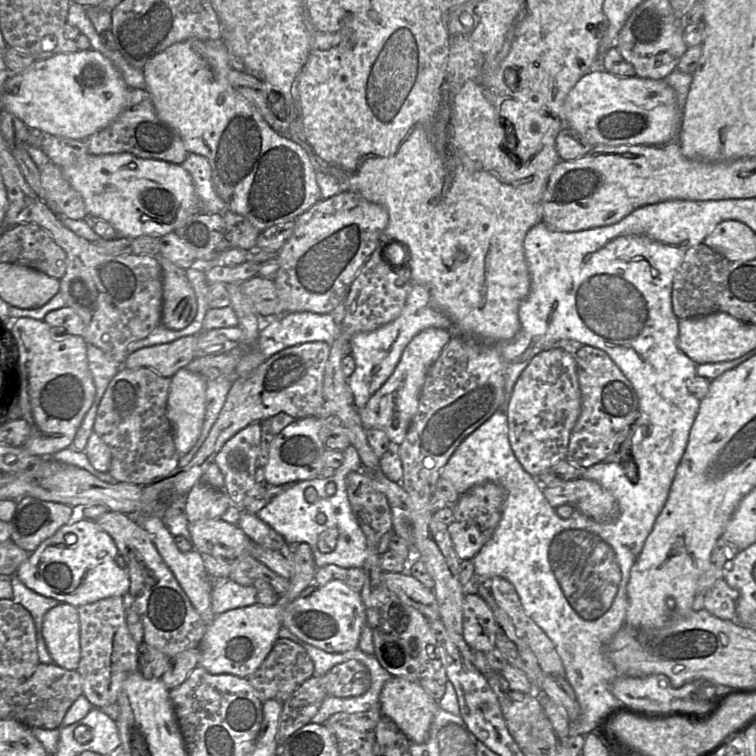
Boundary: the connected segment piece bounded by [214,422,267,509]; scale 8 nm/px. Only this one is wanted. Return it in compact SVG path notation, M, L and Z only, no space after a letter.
M260 422L251 423L234 436L232 436L216 455L214 462L220 468L225 484L224 491L230 498L232 504L243 509L243 502L250 497L262 499L265 497L267 486L260 485L255 481L257 470L257 458L261 442Z

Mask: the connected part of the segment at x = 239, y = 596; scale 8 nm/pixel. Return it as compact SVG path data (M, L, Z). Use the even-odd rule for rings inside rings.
M214 579L212 611L218 616L228 610L251 606L257 603L257 594L254 586L243 586L231 579Z

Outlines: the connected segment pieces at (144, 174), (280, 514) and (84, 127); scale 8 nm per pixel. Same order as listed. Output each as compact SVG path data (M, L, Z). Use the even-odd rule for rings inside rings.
M128 152L89 154L72 166L60 167L69 184L81 194L89 218L108 222L121 237L162 237L174 232L189 217L201 212L191 175L179 164L158 159L144 159Z
M351 444L343 451L343 463L335 469L333 476L294 483L285 492L273 497L256 515L279 533L289 545L307 543L312 550L318 569L326 565L336 565L344 569L363 568L368 557L367 541L353 514L346 488L347 475L353 471L360 471L362 468L358 451ZM330 482L336 484L336 491L332 496L326 494L326 485ZM308 487L314 487L317 491L317 500L314 503L309 503L304 497L304 492ZM328 528L338 530L338 541L332 552L322 553L317 547L317 541L320 533Z
M90 48L37 60L22 73L10 74L3 86L1 104L28 128L85 140L115 120L125 105L128 89L112 62Z

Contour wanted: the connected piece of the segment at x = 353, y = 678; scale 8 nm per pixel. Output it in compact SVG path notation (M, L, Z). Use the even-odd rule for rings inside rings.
M353 659L334 666L323 676L312 676L307 679L283 703L277 732L277 743L279 745L279 750L293 733L311 723L311 719L319 711L323 701L326 698L358 697L366 693L370 686L371 676L368 669L361 662Z

